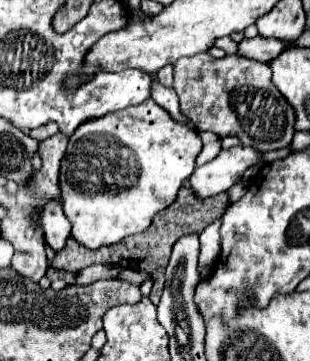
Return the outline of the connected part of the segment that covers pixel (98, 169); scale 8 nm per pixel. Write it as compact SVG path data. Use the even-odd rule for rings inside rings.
M150 99L150 101L144 101L142 105L126 107L126 109L122 109L122 111L114 111L114 113L106 113L104 117L88 119L88 121L84 121L82 125L78 125L78 129L76 129L76 131L72 133L72 137L70 137L66 155L64 155L62 165L60 165L60 197L62 197L64 213L66 213L68 221L72 223L72 233L70 233L72 239L76 239L76 241L78 241L80 245L84 245L86 249L98 249L98 247L104 247L104 245L120 243L120 241L122 241L124 237L128 237L128 235L142 233L142 231L150 225L152 217L154 217L158 211L166 209L166 207L176 199L178 189L182 187L182 183L184 183L184 181L192 175L192 171L194 171L194 159L196 159L196 155L200 153L200 149L202 149L202 141L200 141L198 133L196 133L194 129L190 129L190 127L186 127L186 125L182 125L182 123L178 123L178 121L174 121L160 105L154 103L152 99ZM82 177L96 177L96 185L88 181L88 185L90 185L90 187L88 187L88 193L84 193L84 189L80 189L82 183L84 183Z

